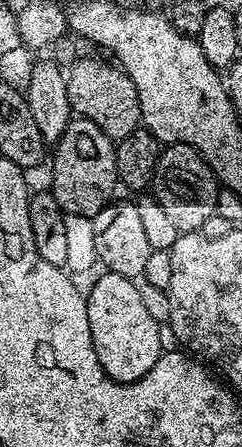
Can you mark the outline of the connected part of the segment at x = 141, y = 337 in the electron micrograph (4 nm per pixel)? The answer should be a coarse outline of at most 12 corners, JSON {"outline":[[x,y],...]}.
{"outline":[[100,272],[85,293],[109,379],[141,379],[165,351],[132,278]]}

